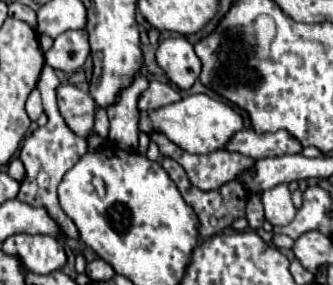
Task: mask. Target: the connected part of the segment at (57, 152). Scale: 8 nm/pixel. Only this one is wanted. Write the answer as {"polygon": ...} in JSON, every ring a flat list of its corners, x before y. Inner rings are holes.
{"polygon":[[43,66,43,72,41,72,41,78,37,82,37,88,41,92,41,98,43,98,43,108,45,108,45,114,49,116,49,122,43,126,43,128,37,128,33,134,29,134,21,146,21,162,25,164,25,180,21,182,21,190,17,194,17,198,21,202,27,202,31,206,43,206,55,220,57,224,61,226,63,234,67,238,79,238,79,232,77,232,77,226,73,224,73,220,61,210,59,206,59,200,57,200,57,186,59,182,63,180,65,172,87,152,87,140,75,136,69,126,65,124,65,120,61,118,59,114,59,108,57,108,57,86,59,86,59,78,55,76,55,72,49,68,49,66]]}

